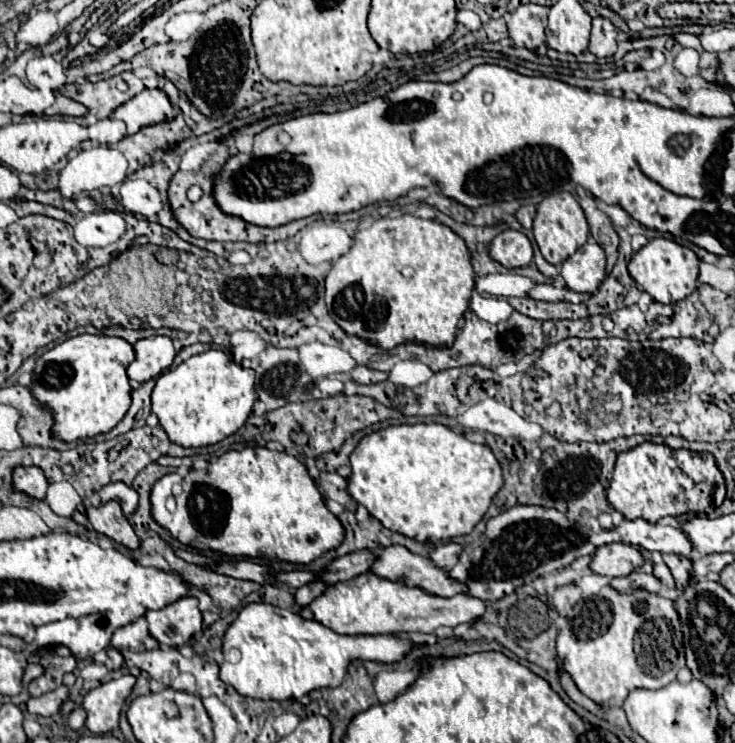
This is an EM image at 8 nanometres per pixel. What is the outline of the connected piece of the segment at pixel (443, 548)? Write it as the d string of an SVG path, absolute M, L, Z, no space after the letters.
M446 542L446 544L440 544L434 548L434 552L430 552L430 560L444 568L444 570L450 570L454 568L454 564L458 562L458 556L462 552L462 546L456 544L456 542Z

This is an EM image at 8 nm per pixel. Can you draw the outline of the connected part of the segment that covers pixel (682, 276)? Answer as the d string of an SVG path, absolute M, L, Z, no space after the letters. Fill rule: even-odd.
M662 236L652 238L646 246L642 246L628 264L630 276L638 282L638 286L648 292L656 302L662 304L674 304L678 300L684 300L688 294L694 292L696 280L698 280L698 256L672 240L666 240Z

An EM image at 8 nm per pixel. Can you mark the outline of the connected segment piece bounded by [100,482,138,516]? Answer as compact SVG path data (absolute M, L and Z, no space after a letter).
M114 482L114 484L108 484L100 490L100 498L102 502L108 502L108 500L116 500L120 504L124 504L124 514L130 516L136 506L138 506L138 494L134 488L122 484L122 482Z

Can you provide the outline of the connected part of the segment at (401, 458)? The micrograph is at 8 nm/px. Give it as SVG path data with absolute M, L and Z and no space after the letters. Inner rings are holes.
M400 424L364 436L350 456L352 474L348 478L350 496L368 508L388 530L410 536L418 542L438 542L470 534L486 514L492 498L502 488L502 468L484 444L466 440L442 424Z

